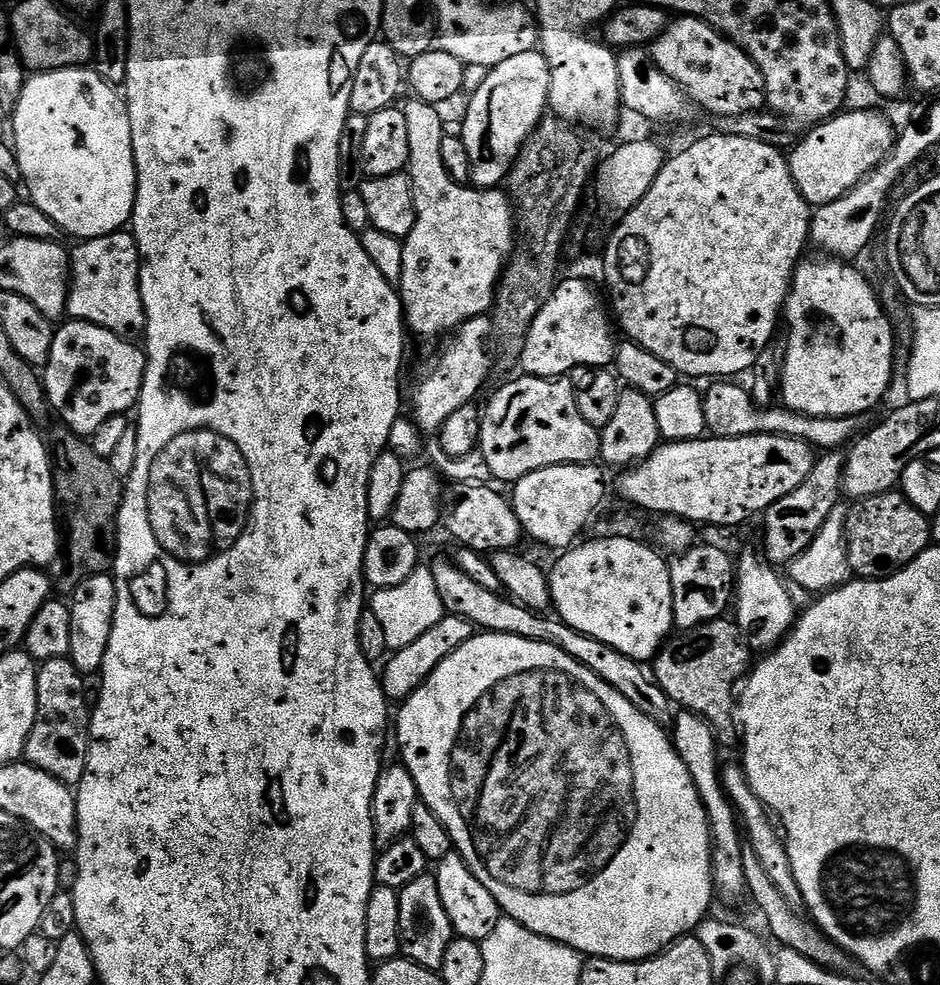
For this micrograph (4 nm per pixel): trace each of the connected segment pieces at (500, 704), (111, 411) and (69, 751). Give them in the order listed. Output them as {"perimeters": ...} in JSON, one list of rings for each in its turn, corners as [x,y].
{"perimeters":[[[[484,632],[472,636],[470,642],[458,646],[458,650],[454,650],[454,654],[450,654],[450,658],[443,660],[432,671],[430,678],[426,678],[426,682],[422,686],[418,686],[418,690],[414,690],[414,694],[410,694],[408,699],[399,705],[399,708],[400,717],[397,720],[395,717],[394,720],[394,740],[396,736],[397,742],[400,743],[401,757],[399,756],[399,759],[404,767],[410,770],[410,778],[414,778],[414,786],[418,786],[420,800],[426,806],[430,806],[430,810],[434,810],[434,814],[440,819],[442,826],[446,826],[452,839],[453,849],[459,852],[461,858],[467,862],[468,869],[474,874],[474,878],[478,878],[478,882],[482,882],[482,886],[486,886],[486,890],[490,890],[490,894],[494,894],[501,913],[507,919],[517,920],[526,930],[539,936],[545,936],[547,940],[557,940],[559,944],[565,944],[567,948],[572,948],[575,952],[588,958],[651,960],[653,956],[659,956],[665,948],[675,944],[683,936],[695,933],[699,924],[709,915],[708,907],[712,904],[712,896],[714,897],[712,835],[704,803],[698,794],[698,786],[694,786],[694,778],[690,774],[690,770],[686,770],[686,762],[682,762],[682,758],[677,754],[676,748],[672,744],[671,735],[661,725],[646,718],[646,714],[642,714],[642,710],[635,708],[622,694],[618,694],[618,690],[614,690],[614,686],[610,686],[605,680],[595,676],[589,668],[582,666],[574,658],[570,658],[565,652],[549,644],[530,642],[517,636],[507,636],[501,632]]],[[[69,319],[56,328],[54,346],[42,372],[42,383],[53,413],[61,416],[63,423],[78,436],[90,438],[106,422],[106,418],[131,413],[139,405],[144,375],[148,369],[148,358],[139,343],[124,340],[118,334],[102,326],[94,326],[85,320]]],[[[71,659],[46,660],[39,665],[36,673],[36,689],[38,690],[36,721],[34,730],[28,739],[28,745],[24,747],[27,763],[69,786],[79,785],[80,779],[86,774],[86,762],[88,761],[90,700],[88,704],[88,696],[84,693],[84,680],[85,677],[73,666]]]]}

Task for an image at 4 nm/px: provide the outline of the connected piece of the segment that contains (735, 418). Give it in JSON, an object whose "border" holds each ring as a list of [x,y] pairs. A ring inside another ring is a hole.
{"border":[[[736,382],[713,384],[716,385],[709,392],[703,393],[703,401],[705,426],[716,438],[785,436],[804,440],[814,450],[840,450],[851,445],[866,428],[864,416],[808,416],[804,412],[791,412],[789,408],[783,406],[760,408],[753,402],[752,393],[747,387],[739,388]]]}

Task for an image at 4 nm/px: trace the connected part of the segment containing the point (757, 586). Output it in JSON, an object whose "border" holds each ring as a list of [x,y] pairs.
{"border":[[[748,552],[741,560],[738,560],[738,571],[734,576],[734,623],[742,634],[742,638],[748,643],[749,648],[756,654],[767,654],[772,649],[777,648],[785,640],[792,630],[792,625],[798,619],[798,607],[792,601],[792,596],[788,593],[785,577],[780,577],[777,569],[763,555]]]}

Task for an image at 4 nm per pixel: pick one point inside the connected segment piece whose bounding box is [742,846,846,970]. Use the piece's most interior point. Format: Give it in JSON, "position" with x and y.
{"position":[789,929]}

